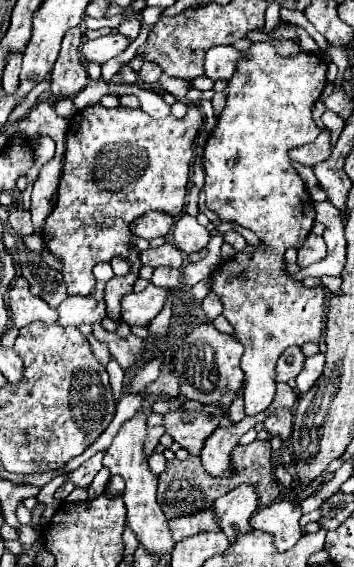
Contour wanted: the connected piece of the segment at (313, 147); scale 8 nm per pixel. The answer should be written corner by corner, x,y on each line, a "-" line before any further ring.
323,128
315,142
291,150
291,158
301,164
319,164
331,156
331,130

